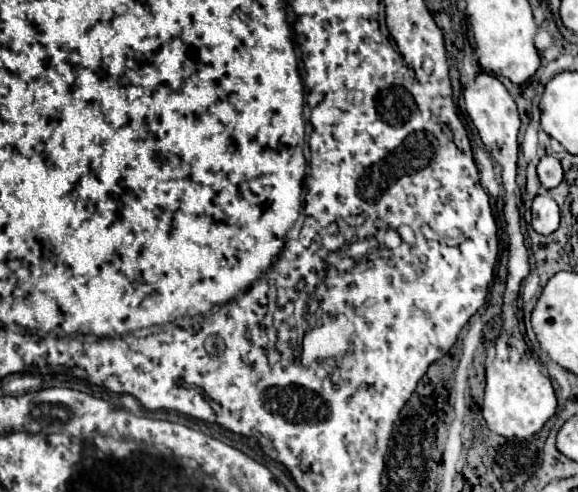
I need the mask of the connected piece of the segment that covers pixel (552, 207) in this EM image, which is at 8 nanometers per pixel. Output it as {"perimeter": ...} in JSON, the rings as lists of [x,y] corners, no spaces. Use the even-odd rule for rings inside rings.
{"perimeter":[[[537,195],[533,199],[533,229],[541,235],[549,235],[559,227],[559,207],[555,203],[555,199],[545,197],[545,195]]]}

